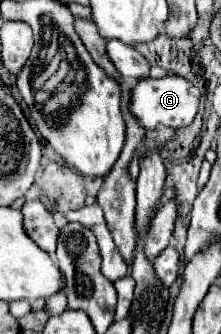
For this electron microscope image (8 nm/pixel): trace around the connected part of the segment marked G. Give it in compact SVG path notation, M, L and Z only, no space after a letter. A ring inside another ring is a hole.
M166 75L160 79L154 77L142 77L138 79L136 87L130 93L130 113L142 123L144 129L154 129L158 123L164 123L172 129L186 127L196 111L198 111L198 89L188 83L184 77L178 75Z

